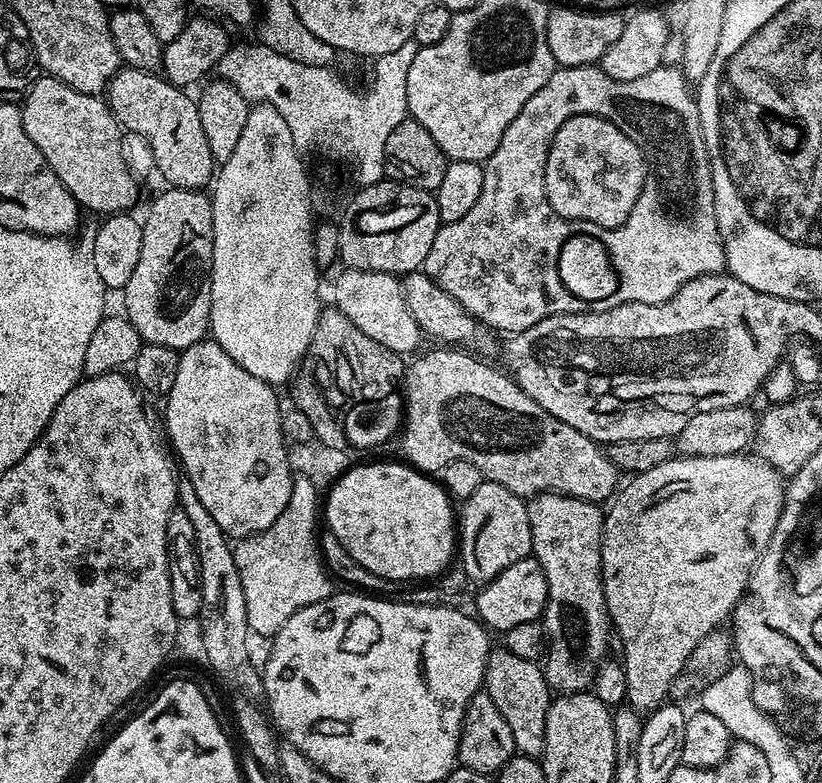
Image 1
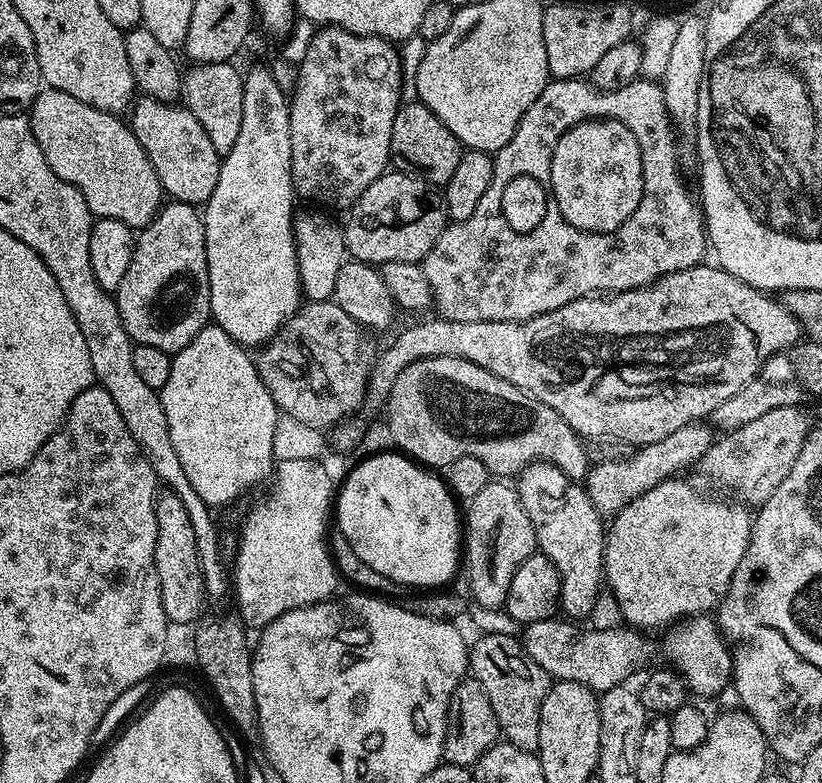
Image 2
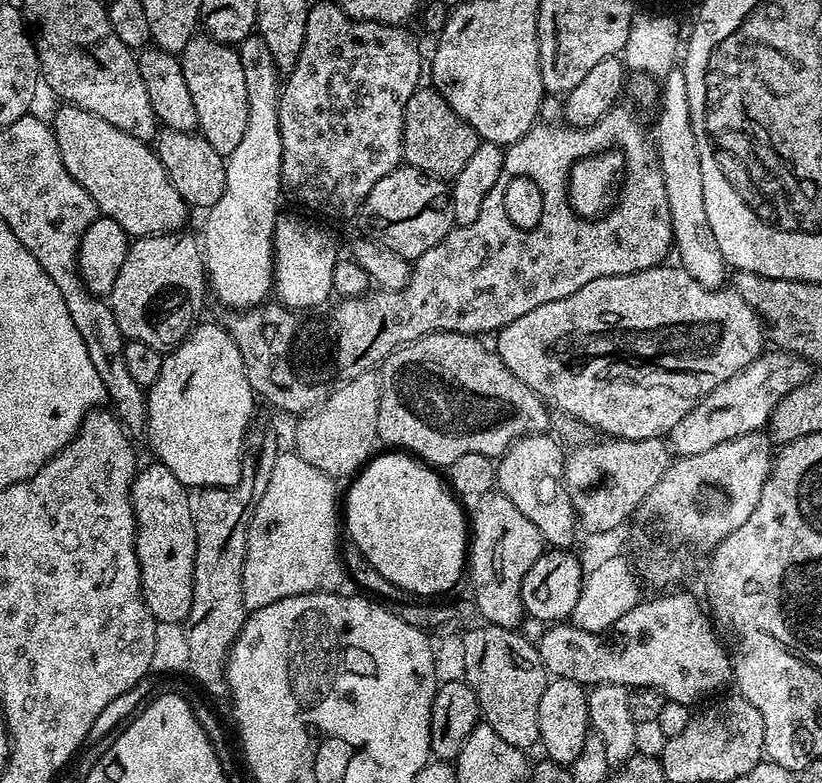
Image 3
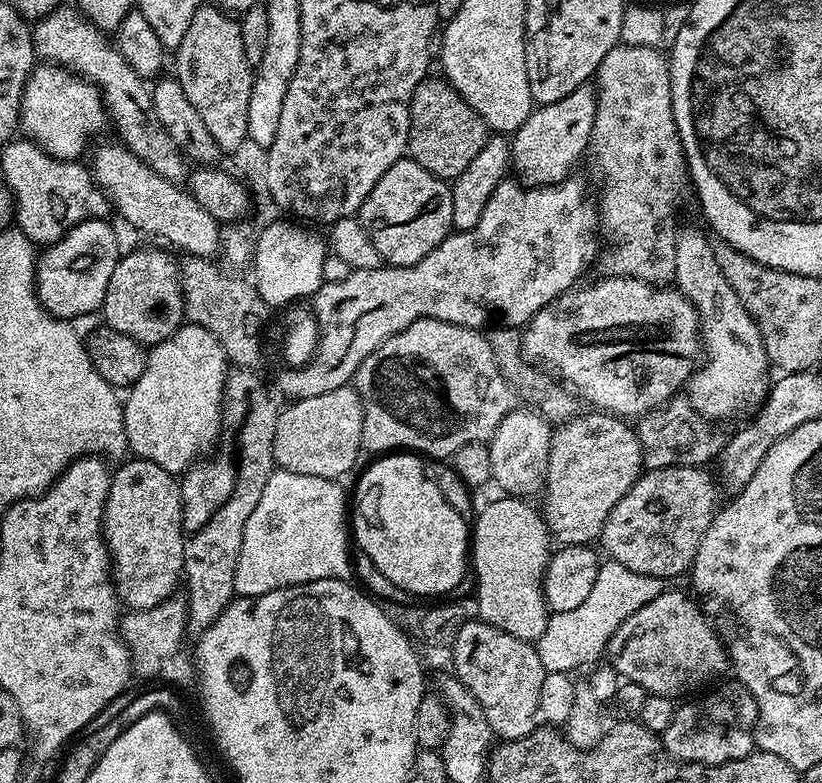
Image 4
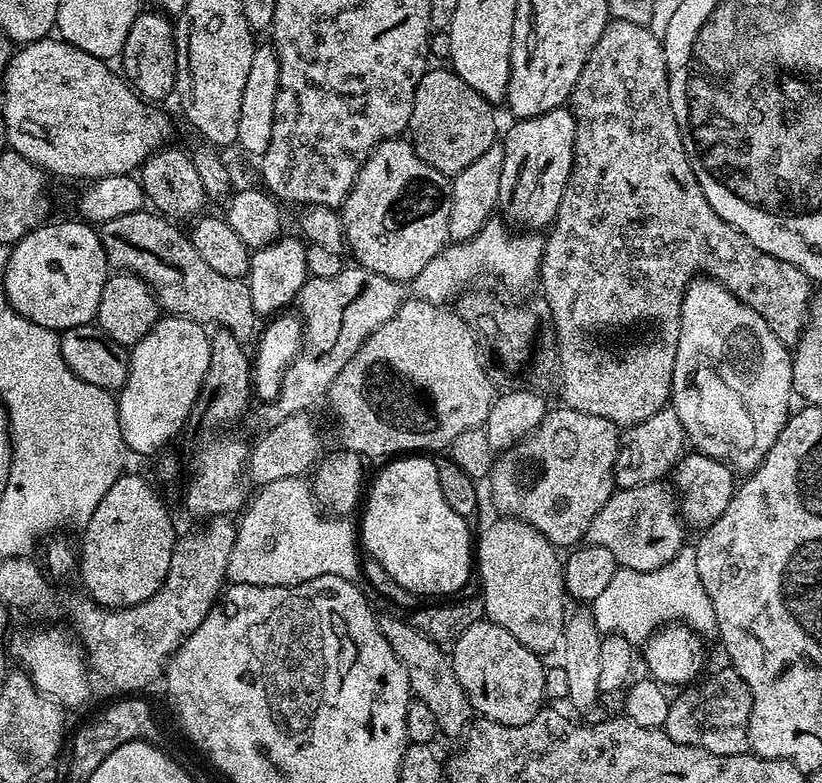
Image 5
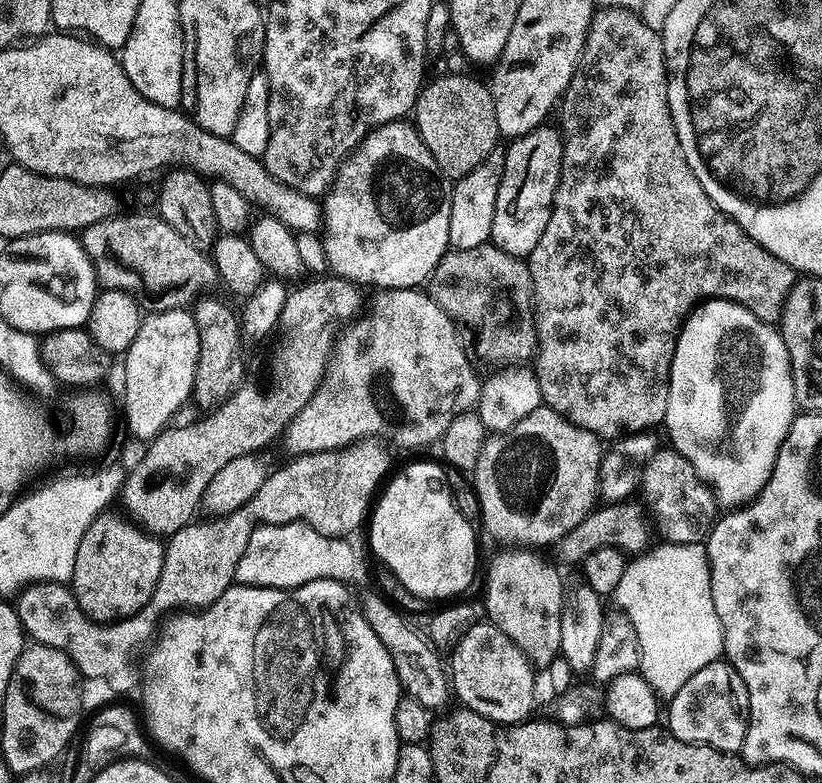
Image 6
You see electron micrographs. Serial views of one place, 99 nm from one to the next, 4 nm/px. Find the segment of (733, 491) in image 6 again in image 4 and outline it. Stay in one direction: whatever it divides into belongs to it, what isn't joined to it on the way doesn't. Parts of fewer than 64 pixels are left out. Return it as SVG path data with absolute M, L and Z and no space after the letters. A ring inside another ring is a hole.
M681 231L677 235L675 283L700 316L702 348L706 353L706 359L688 379L688 401L709 422L751 413L752 404L763 405L768 397L770 361L756 321L742 306L730 282L726 282L726 274L718 266L716 248L702 233Z

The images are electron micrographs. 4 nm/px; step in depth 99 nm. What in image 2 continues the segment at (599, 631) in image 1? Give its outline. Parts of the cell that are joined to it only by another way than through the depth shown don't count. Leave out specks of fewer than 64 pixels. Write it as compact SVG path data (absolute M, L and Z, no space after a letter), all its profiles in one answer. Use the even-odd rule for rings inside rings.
M537 462L528 464L518 474L514 484L518 498L522 502L522 510L526 510L526 518L534 526L537 549L554 566L560 575L560 608L563 615L568 618L576 616L591 617L594 610L596 597L601 595L602 581L604 580L604 538L606 535L606 524L602 514L590 502L587 487L583 483L569 478L558 466Z

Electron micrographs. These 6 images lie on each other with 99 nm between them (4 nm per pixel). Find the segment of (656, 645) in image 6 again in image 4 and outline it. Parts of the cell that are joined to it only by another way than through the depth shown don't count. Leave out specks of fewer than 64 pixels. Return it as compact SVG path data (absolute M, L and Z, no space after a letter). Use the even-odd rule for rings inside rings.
M609 559L601 563L598 578L594 578L594 587L590 594L575 610L552 612L548 618L548 625L539 638L534 642L538 658L542 662L545 672L571 673L587 656L595 652L603 653L606 641L627 616L632 616L646 602L665 591L665 581L656 576L643 576L634 570L626 570L617 560ZM600 616L608 616L608 624Z

